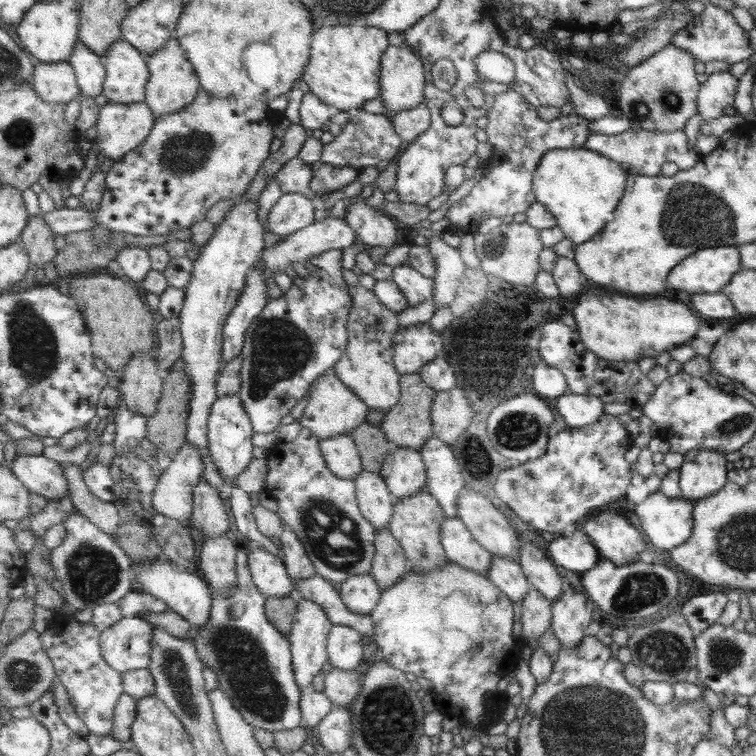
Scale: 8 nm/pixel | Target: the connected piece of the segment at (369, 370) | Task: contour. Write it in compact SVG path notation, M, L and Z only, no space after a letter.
M360 283L350 286L350 293L353 310L348 320L349 346L333 371L369 408L386 415L401 402L402 375L393 362L395 338L402 327L400 316L385 306L373 290L367 290Z

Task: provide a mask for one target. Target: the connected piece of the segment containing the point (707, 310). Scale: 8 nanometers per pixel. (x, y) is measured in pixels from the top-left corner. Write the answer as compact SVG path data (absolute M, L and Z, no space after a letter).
M720 291L711 294L693 294L685 300L689 307L703 320L721 322L735 314L732 302Z

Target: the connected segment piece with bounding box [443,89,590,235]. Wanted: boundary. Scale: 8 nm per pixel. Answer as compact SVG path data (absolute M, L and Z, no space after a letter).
M507 89L494 96L492 108L486 114L487 124L485 133L487 134L487 143L493 148L493 153L487 158L482 166L482 177L472 186L467 196L456 200L446 210L444 218L449 221L447 231L461 235L463 233L474 234L477 232L477 226L485 218L513 216L519 212L525 212L527 207L534 201L532 191L532 176L536 169L539 157L549 149L558 148L579 148L583 147L587 137L590 136L588 131L588 120L576 115L572 110L567 116L559 115L555 120L545 121L537 117L536 108L532 107L520 94L513 89Z

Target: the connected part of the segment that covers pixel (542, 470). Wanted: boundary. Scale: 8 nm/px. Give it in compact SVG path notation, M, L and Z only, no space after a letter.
M603 414L597 423L578 429L565 426L565 429L549 435L546 451L541 457L515 464L515 468L500 470L492 485L493 494L522 521L537 530L545 530L545 532L561 532L565 528L568 530L573 523L583 519L586 514L597 512L598 506L616 501L619 497L625 497L631 476L629 463L623 459L623 453L630 445L633 445L633 440L630 440L625 427L615 416Z

